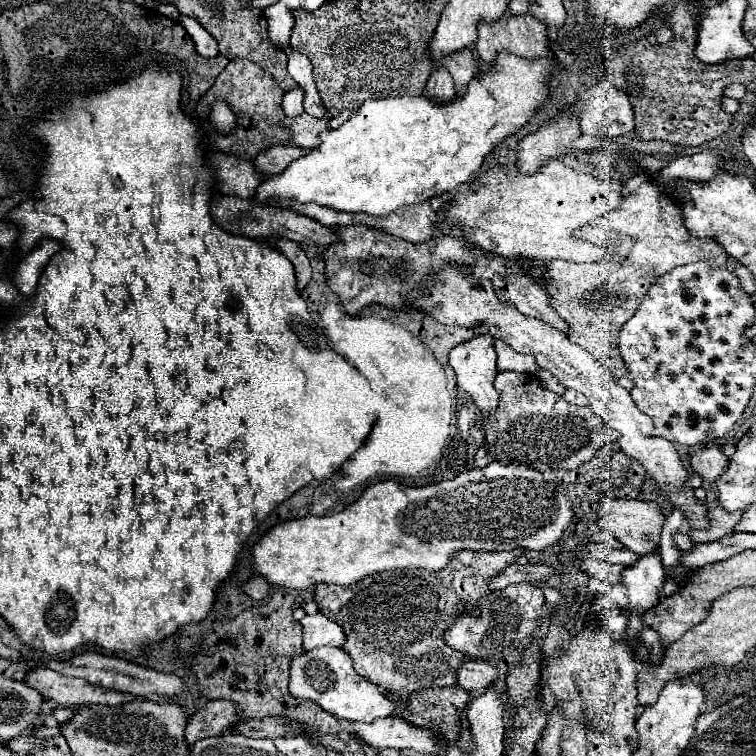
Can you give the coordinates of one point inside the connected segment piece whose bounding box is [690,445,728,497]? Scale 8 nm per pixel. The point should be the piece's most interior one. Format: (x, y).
(708, 461)

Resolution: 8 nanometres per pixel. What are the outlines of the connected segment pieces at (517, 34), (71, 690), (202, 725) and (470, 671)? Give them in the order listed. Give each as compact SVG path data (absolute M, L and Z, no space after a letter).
M502 15L500 19L496 21L480 21L478 25L478 39L476 39L476 51L480 55L482 61L486 63L492 63L496 53L500 49L508 49L508 51L514 51L516 55L522 55L522 57L548 57L550 55L550 39L546 35L546 25L540 23L538 19L532 19L528 15Z
M36 667L24 679L32 689L36 689L46 699L56 701L62 707L76 707L76 705L110 705L118 707L128 701L138 699L136 695L106 689L100 685L92 685L78 677L66 677L46 667Z
M208 701L186 723L184 739L186 739L188 747L192 747L200 739L228 731L238 721L240 721L240 717L236 715L234 703L230 703L230 701Z
M466 661L456 673L456 685L468 693L488 689L498 677L498 669L488 661Z

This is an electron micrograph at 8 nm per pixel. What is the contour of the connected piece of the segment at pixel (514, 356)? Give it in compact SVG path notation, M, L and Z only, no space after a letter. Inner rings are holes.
M500 339L494 343L494 347L498 353L498 371L506 371L506 369L518 371L518 373L536 373L538 371L538 365L532 355L518 353Z

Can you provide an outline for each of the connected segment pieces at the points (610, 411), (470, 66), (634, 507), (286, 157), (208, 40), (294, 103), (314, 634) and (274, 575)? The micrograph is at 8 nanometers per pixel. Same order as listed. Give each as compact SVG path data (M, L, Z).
M608 377L606 391L602 393L602 389L600 389L600 393L598 393L598 405L596 405L596 409L598 409L596 413L620 433L620 437L618 437L620 449L626 455L630 455L632 459L638 459L644 465L644 469L650 469L652 471L652 479L662 489L664 499L668 499L674 507L680 507L684 511L684 515L690 521L690 527L696 527L696 529L708 527L708 517L706 517L706 511L708 509L704 505L698 505L696 503L692 489L686 489L684 487L684 483L688 479L688 471L686 471L686 467L684 467L684 463L682 463L676 447L672 443L668 443L666 439L654 435L652 419L648 419L648 415L644 415L636 407L636 403L632 403L630 391L622 389L612 377Z
M460 49L460 51L454 51L452 55L446 55L444 59L440 59L440 65L444 65L450 71L450 75L454 77L458 95L464 95L468 83L474 79L476 71L480 69L478 63L474 61L470 49Z
M610 499L608 501L608 511L604 511L600 507L600 525L604 529L608 529L618 541L622 541L622 545L638 555L646 555L650 551L654 551L658 547L658 539L660 539L660 531L662 531L662 523L666 519L666 515L660 511L658 503L652 501L636 501L636 499Z
M270 147L266 153L260 153L254 159L254 165L258 167L260 173L268 173L268 175L276 175L280 171L284 171L284 167L288 167L288 161L296 161L298 157L308 155L308 149L300 149L300 147Z
M180 17L180 23L186 27L186 33L192 37L196 51L204 58L214 58L218 55L218 43L214 37L192 17Z
M284 95L284 101L282 101L284 113L286 113L288 117L296 117L296 115L304 113L302 99L304 99L304 95Z
M316 613L316 615L306 615L300 623L304 631L304 649L306 651L322 647L322 645L342 647L344 633L340 627L336 627L336 621L324 617L322 613Z
M490 463L482 469L472 469L450 481L440 481L426 487L406 487L396 481L380 481L370 485L362 497L348 509L324 517L300 517L270 527L252 547L254 571L272 587L308 589L318 583L352 585L366 575L386 569L444 569L452 553L460 549L472 551L512 551L534 549L542 551L556 543L572 523L572 503L558 487L544 481L542 473L520 463Z

